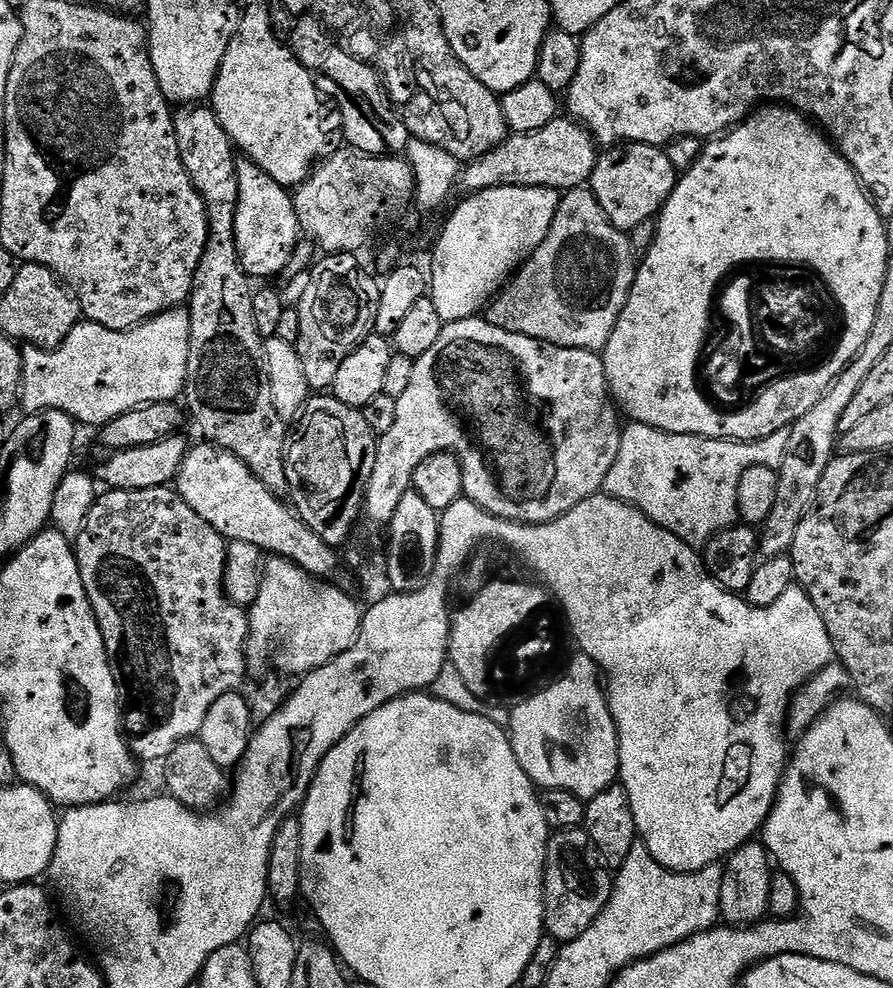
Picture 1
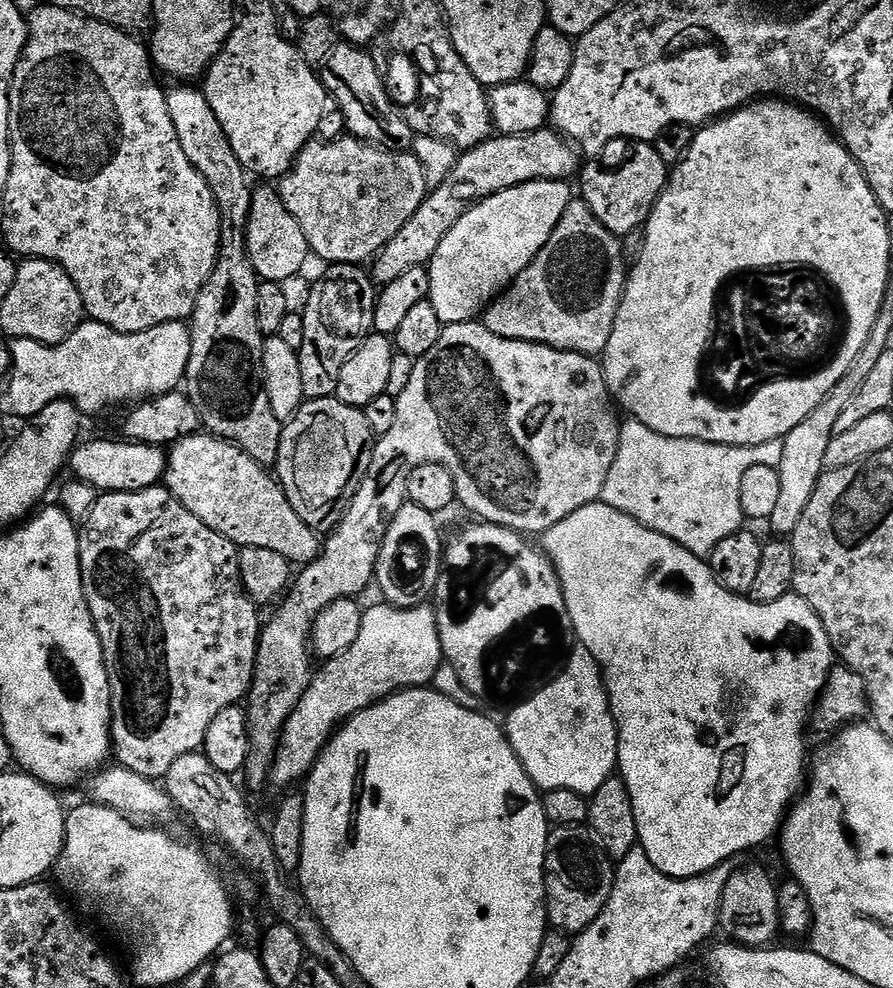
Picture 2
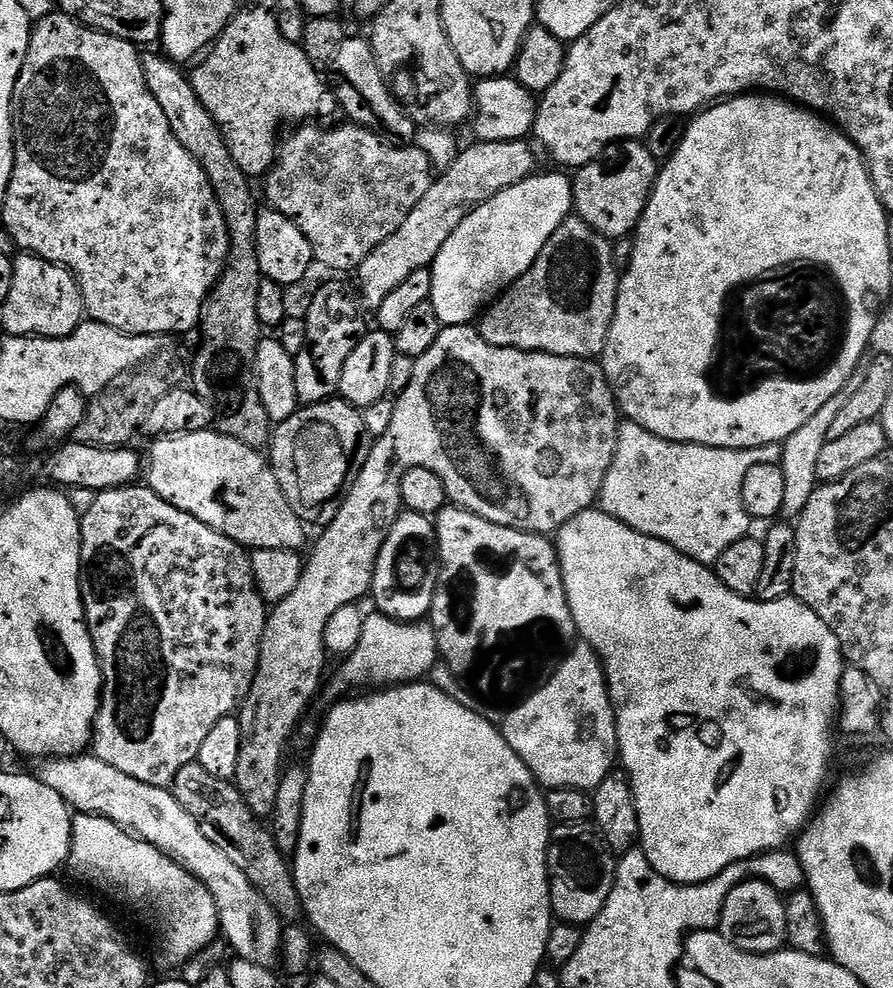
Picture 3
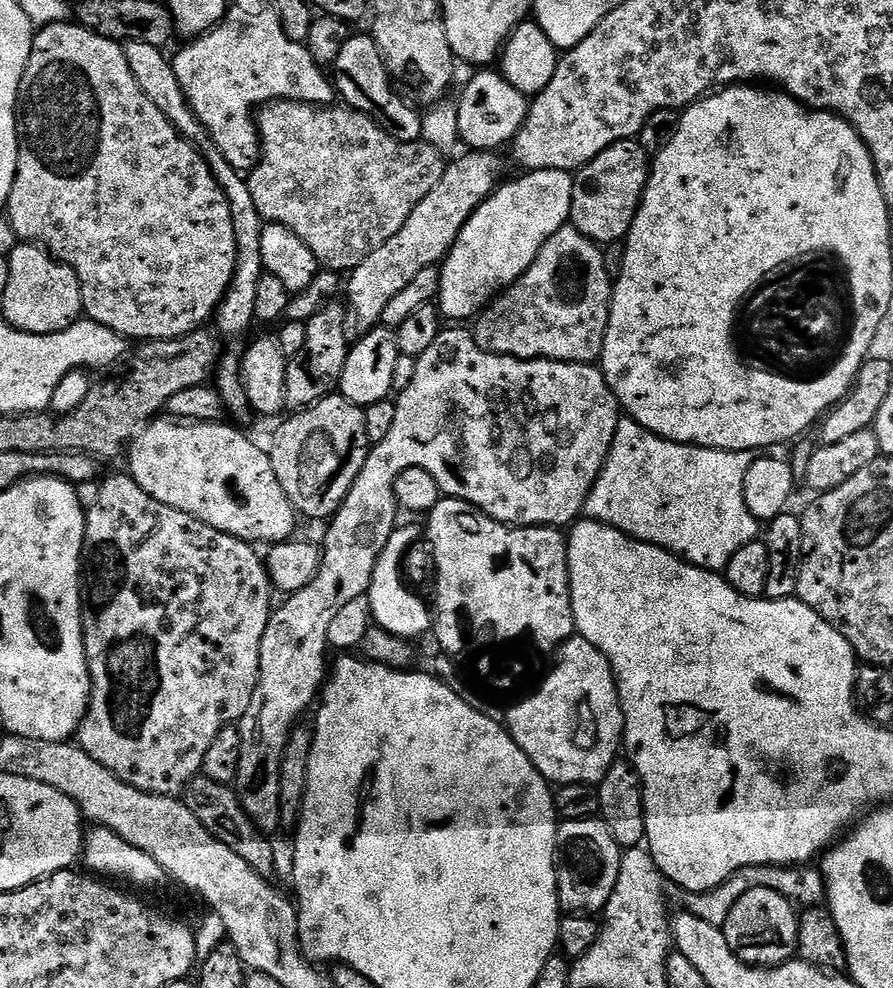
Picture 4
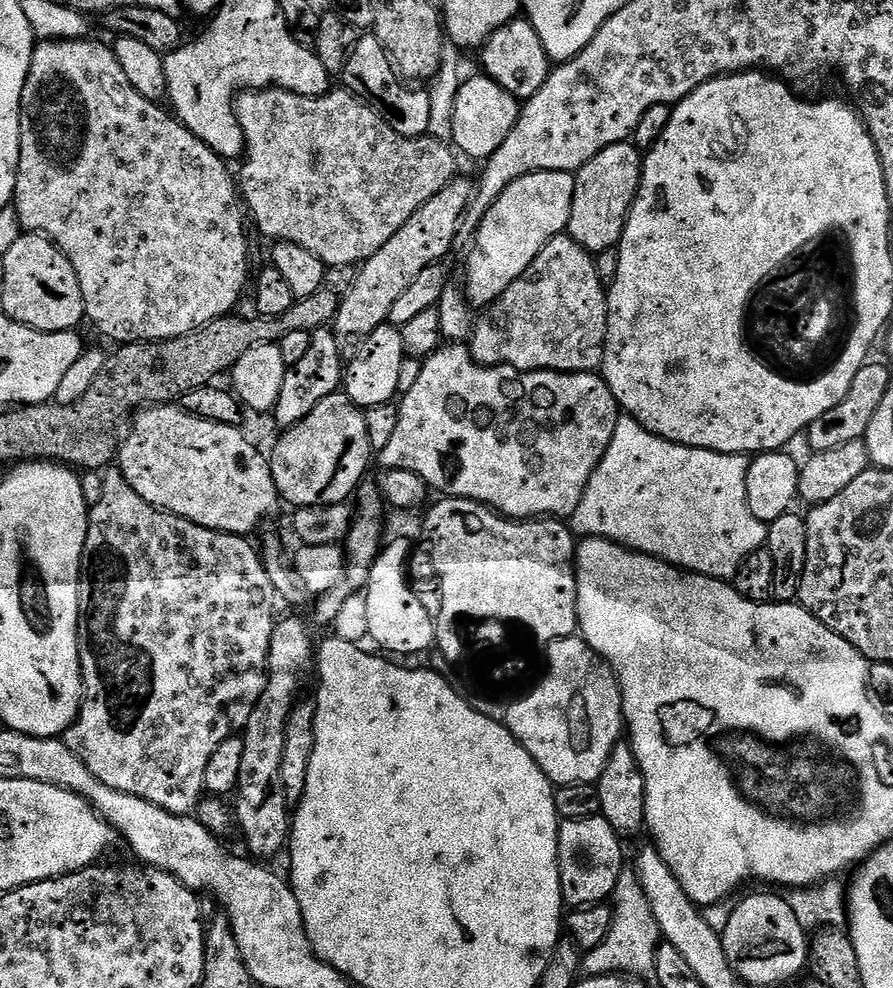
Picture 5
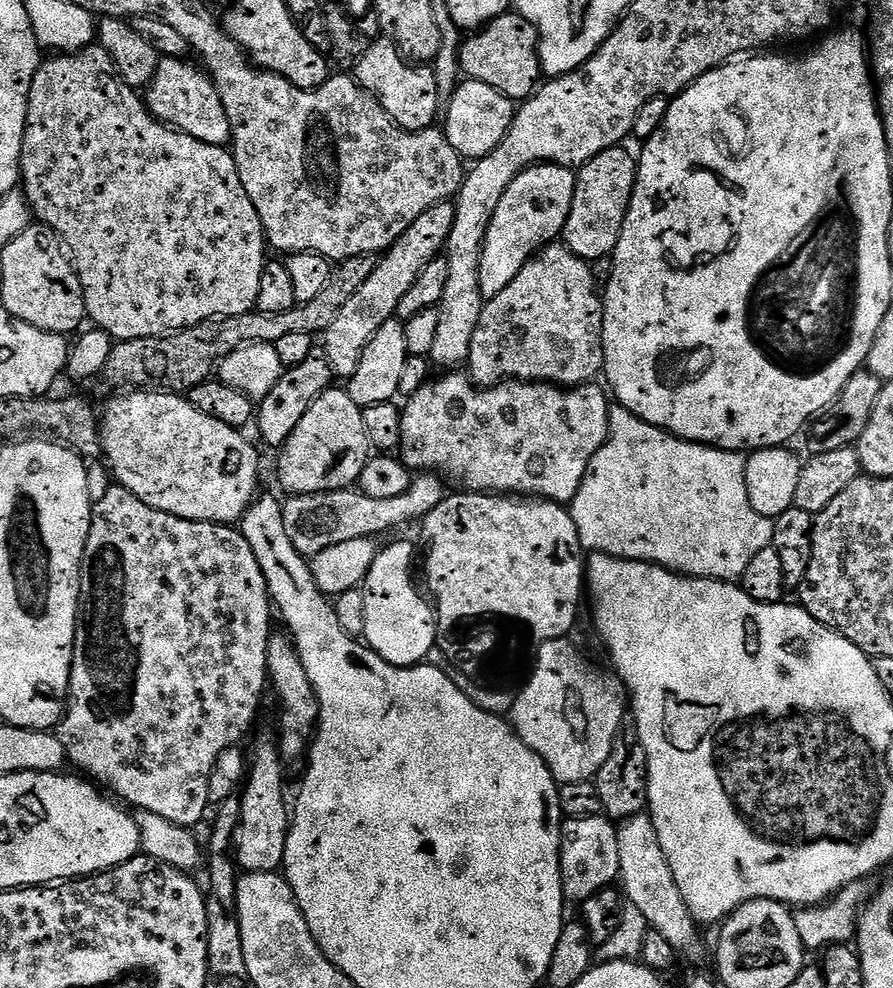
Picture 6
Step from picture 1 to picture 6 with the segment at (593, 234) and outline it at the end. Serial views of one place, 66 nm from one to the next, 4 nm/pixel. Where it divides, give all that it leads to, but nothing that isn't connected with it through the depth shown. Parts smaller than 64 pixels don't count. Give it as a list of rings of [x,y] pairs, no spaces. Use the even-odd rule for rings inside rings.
[[[553,242],[547,248],[541,248],[528,261],[526,266],[522,266],[518,278],[514,278],[514,282],[510,282],[510,286],[506,286],[506,290],[502,290],[502,294],[491,297],[485,303],[482,314],[478,318],[478,326],[474,330],[474,342],[470,342],[470,354],[466,361],[467,371],[470,373],[471,379],[480,386],[499,384],[502,380],[530,380],[542,384],[555,384],[557,386],[579,386],[595,381],[601,375],[604,366],[604,347],[602,346],[603,321],[604,301],[592,277],[591,263],[578,258],[578,254],[574,254],[568,248],[565,248],[563,243]]]

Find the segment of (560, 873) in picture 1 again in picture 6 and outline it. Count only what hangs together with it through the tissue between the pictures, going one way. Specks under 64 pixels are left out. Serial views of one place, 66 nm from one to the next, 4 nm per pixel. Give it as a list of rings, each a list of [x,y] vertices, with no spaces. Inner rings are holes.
[[[607,816],[565,819],[560,826],[560,873],[565,901],[579,906],[598,890],[611,888],[620,879],[617,825]]]

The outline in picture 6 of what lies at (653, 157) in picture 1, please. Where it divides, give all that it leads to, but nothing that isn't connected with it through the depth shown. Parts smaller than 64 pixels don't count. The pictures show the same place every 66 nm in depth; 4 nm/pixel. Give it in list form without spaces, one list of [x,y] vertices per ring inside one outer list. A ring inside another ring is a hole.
[[[617,146],[602,150],[602,154],[590,158],[590,162],[583,164],[576,172],[574,202],[566,218],[562,243],[565,248],[578,254],[578,258],[591,262],[603,256],[611,256],[618,246],[622,222],[626,222],[630,198],[634,194],[638,167],[637,157],[633,153],[631,156],[626,149]]]

